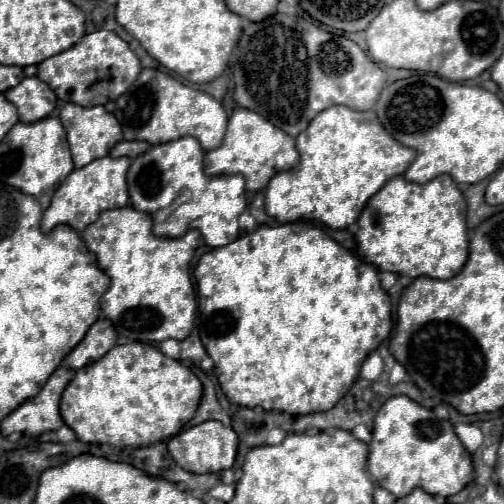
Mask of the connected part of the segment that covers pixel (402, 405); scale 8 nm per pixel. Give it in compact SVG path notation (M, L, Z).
M405 395L387 399L383 407L377 411L373 421L373 439L369 443L369 475L379 487L387 489L395 497L405 497L415 487L421 487L429 495L449 497L459 493L471 481L471 473L473 473L473 465L471 465L469 451L461 445L453 427L447 421L433 417L433 411L421 407L419 403L415 403Z

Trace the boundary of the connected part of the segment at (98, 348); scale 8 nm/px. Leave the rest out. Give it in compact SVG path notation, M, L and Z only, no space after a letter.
M99 319L91 325L83 341L63 359L67 369L81 369L97 359L101 359L109 349L115 347L117 333L109 319Z

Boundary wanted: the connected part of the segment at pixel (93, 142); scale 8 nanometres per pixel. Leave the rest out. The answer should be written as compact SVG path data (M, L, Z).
M67 103L61 109L59 117L67 131L67 141L69 141L73 163L77 169L81 169L81 165L89 165L89 161L95 161L97 157L107 157L109 151L119 141L123 141L121 125L117 125L117 119L111 113L107 113L103 107L79 107L79 105Z

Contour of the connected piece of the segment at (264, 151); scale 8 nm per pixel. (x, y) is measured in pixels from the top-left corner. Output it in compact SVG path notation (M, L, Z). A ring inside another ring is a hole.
M237 107L229 119L225 139L221 147L205 153L205 173L207 175L243 175L247 179L247 191L265 189L269 179L281 169L297 169L299 153L295 149L295 139L281 133L275 125L269 125L259 113Z

